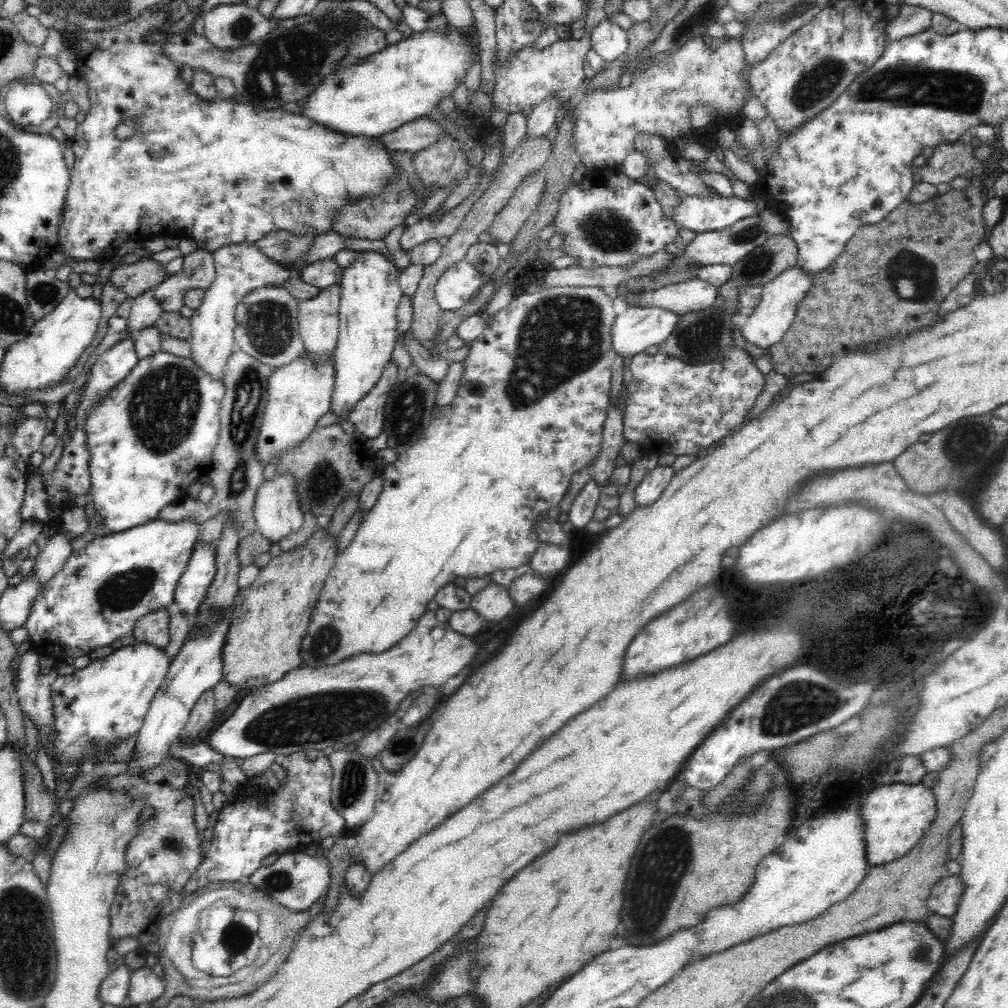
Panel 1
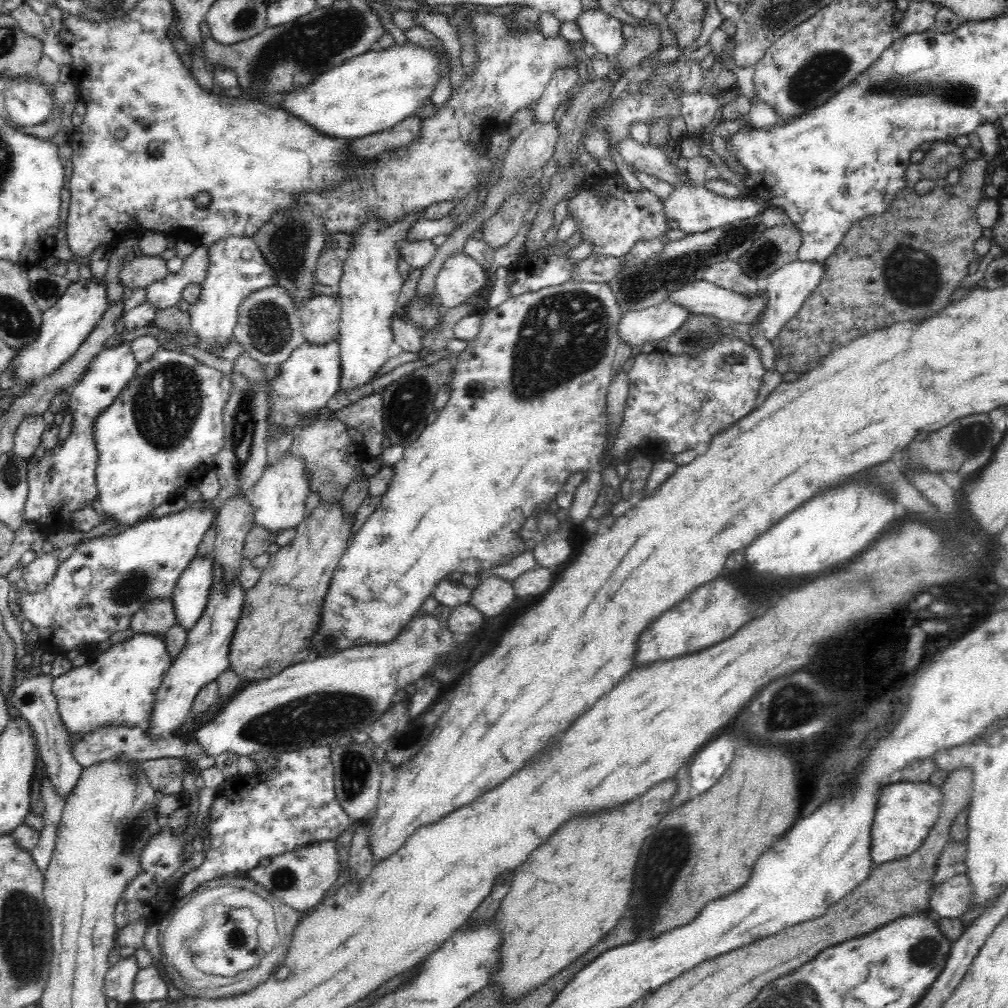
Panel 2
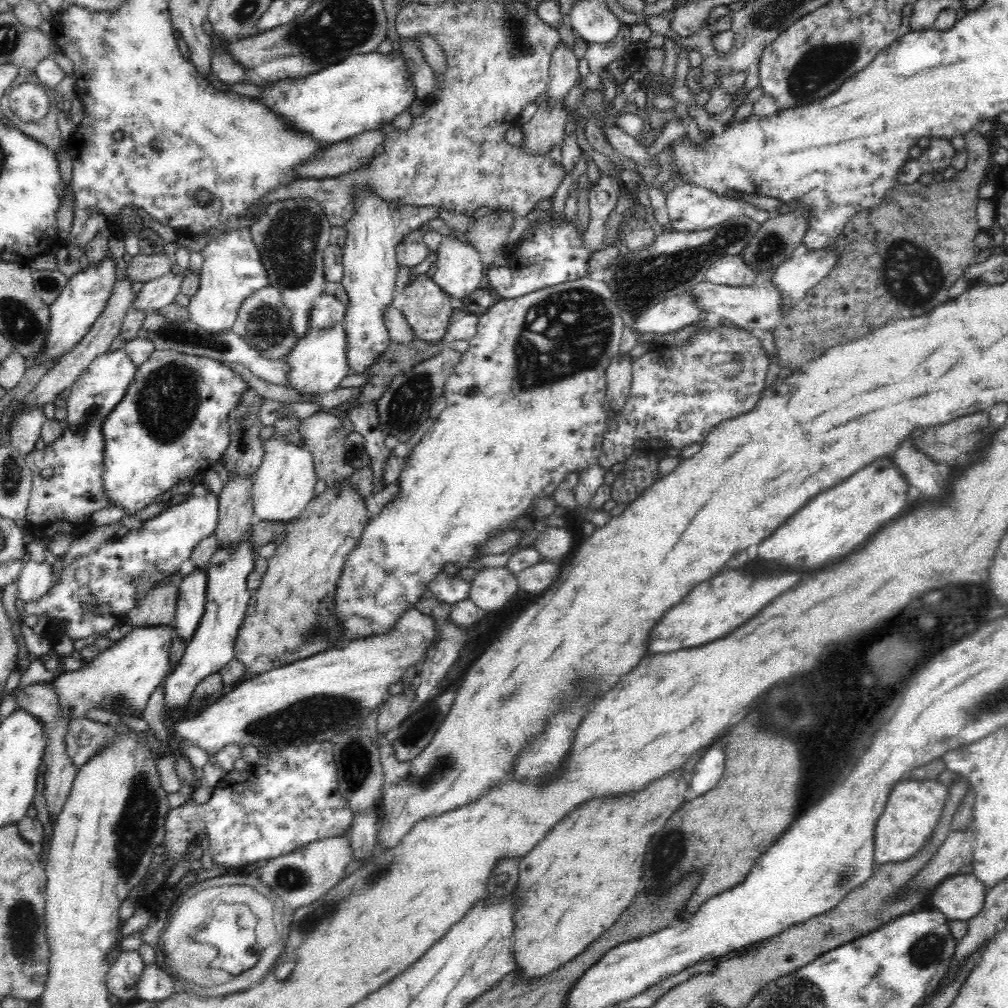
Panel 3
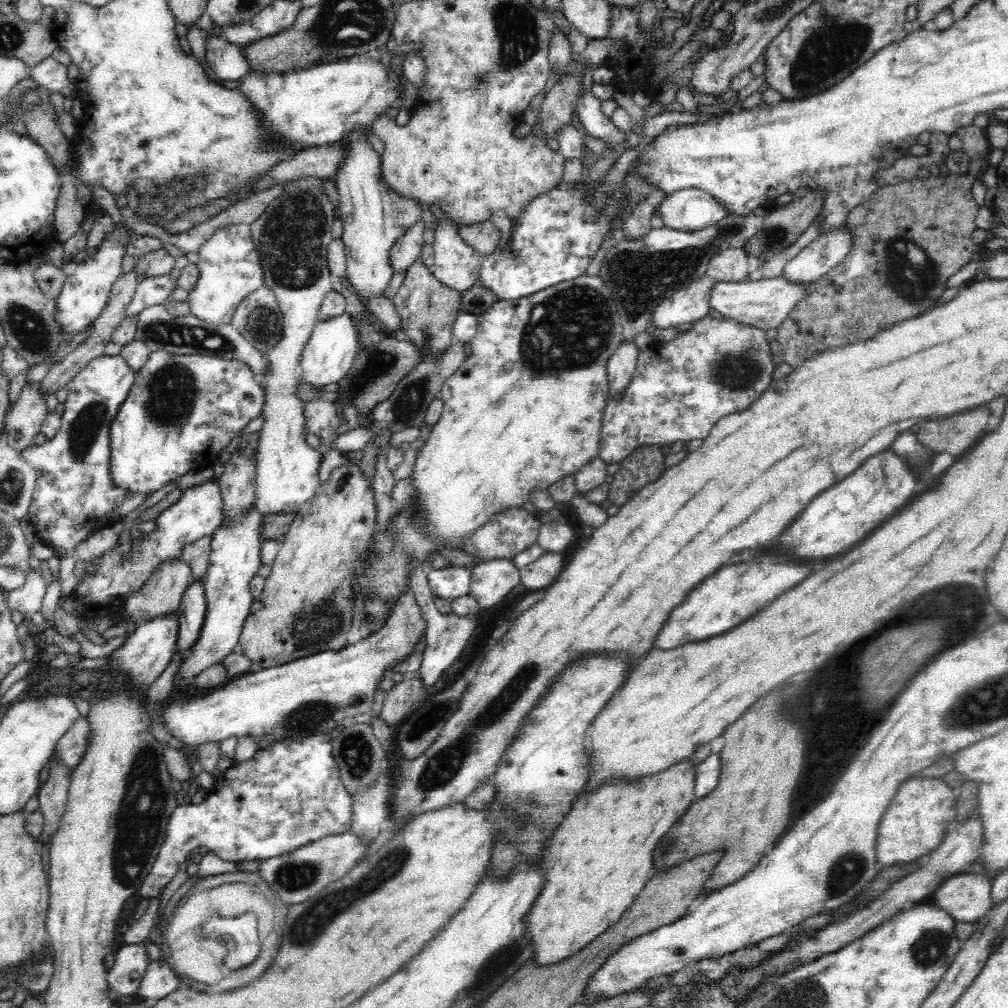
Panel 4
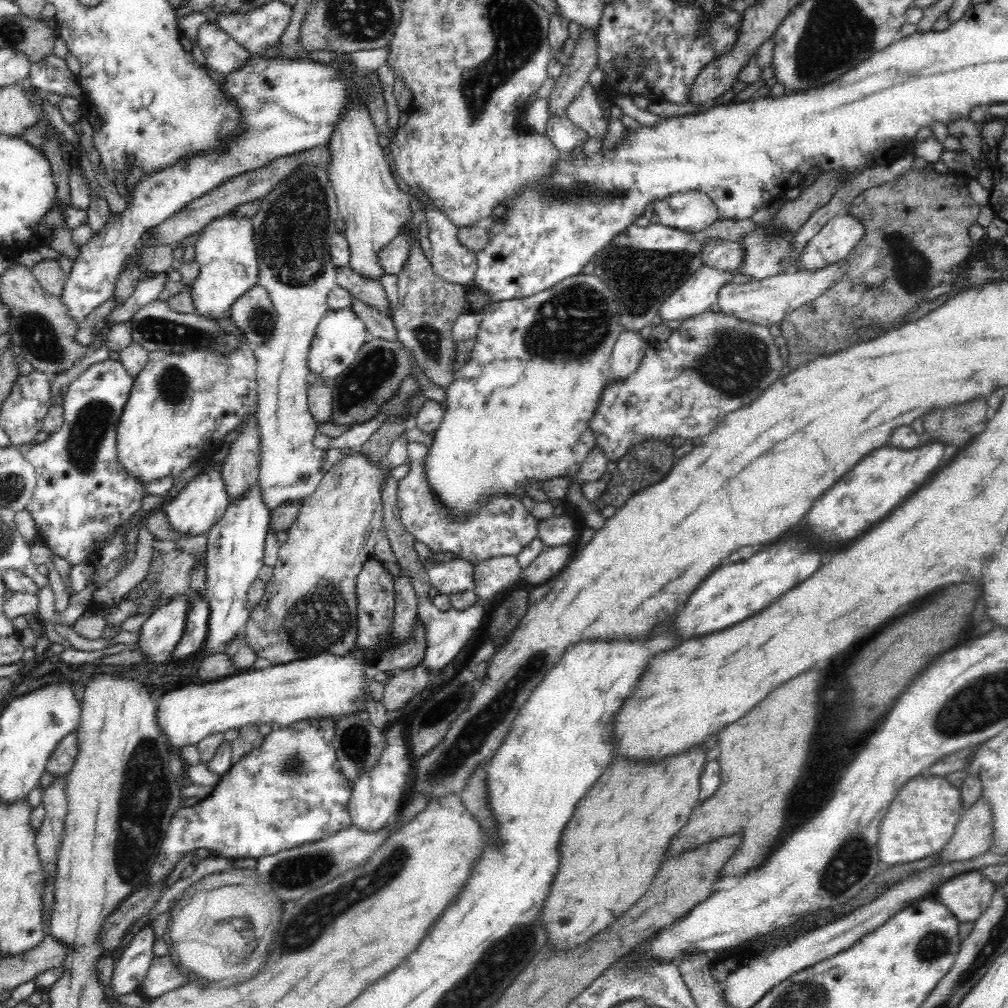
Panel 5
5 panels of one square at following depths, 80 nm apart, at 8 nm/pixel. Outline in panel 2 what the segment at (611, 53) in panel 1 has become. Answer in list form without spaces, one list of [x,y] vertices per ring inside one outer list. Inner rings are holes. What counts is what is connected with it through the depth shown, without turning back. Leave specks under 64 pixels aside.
[[[581,11],[575,20],[585,40],[596,48],[597,52],[606,56],[612,62],[617,59],[617,54],[624,46],[626,39],[622,33],[623,23],[604,13],[604,11]]]

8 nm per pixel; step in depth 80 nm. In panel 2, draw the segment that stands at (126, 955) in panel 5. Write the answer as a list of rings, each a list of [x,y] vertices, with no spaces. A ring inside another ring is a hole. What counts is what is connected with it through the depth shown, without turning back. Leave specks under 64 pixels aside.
[[[134,957],[121,958],[115,965],[109,968],[106,973],[103,986],[103,993],[106,1000],[116,1000],[116,1002],[132,1004],[132,990],[134,986],[134,976],[138,967]]]

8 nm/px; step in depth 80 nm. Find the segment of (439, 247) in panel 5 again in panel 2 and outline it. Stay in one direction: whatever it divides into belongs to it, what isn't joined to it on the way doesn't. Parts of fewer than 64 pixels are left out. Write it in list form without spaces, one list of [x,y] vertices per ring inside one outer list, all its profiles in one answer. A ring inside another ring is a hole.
[[[460,253],[448,259],[435,280],[435,294],[440,301],[440,306],[452,308],[466,302],[468,296],[478,295],[487,286],[490,286],[491,275],[484,271],[474,259],[466,253]]]

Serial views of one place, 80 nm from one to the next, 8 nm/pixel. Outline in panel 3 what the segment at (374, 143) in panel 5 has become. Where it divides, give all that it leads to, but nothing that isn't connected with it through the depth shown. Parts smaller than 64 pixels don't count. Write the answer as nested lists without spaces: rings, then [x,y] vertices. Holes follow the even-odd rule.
[[[360,193],[355,200],[356,214],[354,218],[346,224],[347,239],[343,254],[343,276],[341,284],[344,287],[348,303],[345,303],[344,336],[346,336],[346,361],[348,362],[348,374],[358,374],[364,376],[367,370],[380,362],[380,356],[387,351],[391,338],[384,324],[383,312],[392,307],[396,290],[396,274],[400,267],[397,261],[396,247],[406,238],[416,231],[421,225],[429,221],[438,220],[439,213],[444,210],[436,206],[415,207],[402,205],[388,205],[384,199],[376,197],[374,193]]]

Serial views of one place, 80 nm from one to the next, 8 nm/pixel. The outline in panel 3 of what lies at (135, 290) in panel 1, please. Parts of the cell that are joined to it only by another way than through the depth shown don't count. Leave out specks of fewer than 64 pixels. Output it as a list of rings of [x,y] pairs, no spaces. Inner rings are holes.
[[[138,253],[126,264],[124,278],[134,282],[148,282],[149,280],[164,276],[172,271],[170,259],[162,254],[144,256]]]

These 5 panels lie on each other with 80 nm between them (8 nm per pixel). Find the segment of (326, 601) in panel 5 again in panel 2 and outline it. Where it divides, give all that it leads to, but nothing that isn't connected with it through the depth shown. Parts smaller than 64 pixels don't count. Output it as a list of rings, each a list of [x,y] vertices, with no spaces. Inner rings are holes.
[[[338,502],[316,507],[311,516],[305,517],[294,529],[296,535],[293,541],[271,556],[269,564],[261,570],[256,585],[249,590],[243,590],[244,599],[240,619],[228,646],[228,669],[232,669],[241,682],[259,683],[272,675],[280,674],[280,671],[289,666],[310,660],[311,637],[320,625],[320,612],[322,612],[328,586],[344,550],[351,542],[352,517],[347,519],[342,517],[342,509]]]

